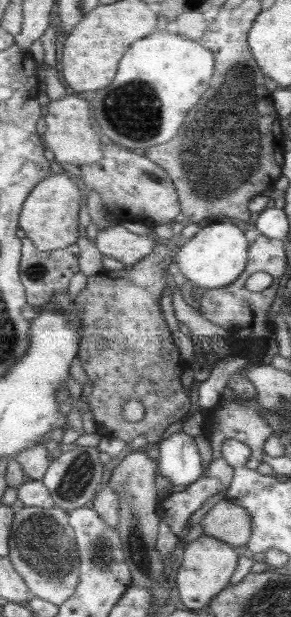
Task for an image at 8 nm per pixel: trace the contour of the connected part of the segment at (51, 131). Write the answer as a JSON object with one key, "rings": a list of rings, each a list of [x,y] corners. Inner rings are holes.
{"rings":[[[65,96],[49,102],[43,120],[47,126],[43,139],[47,142],[52,159],[58,163],[73,163],[77,166],[102,158],[100,150],[105,144],[103,136],[97,136],[91,126],[91,112],[85,100],[79,96]]]}

